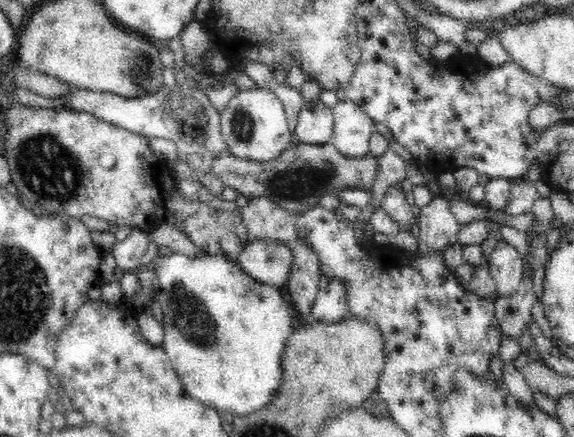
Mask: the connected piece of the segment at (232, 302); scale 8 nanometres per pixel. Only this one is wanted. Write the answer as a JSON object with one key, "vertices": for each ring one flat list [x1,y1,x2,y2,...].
{"vertices":[[175,253,171,257,167,257,163,267,157,267,157,277,152,280,154,287,154,295,156,295,157,303,161,305,163,312,162,327,164,338,162,346,168,355,169,361,173,366,173,370,177,373,179,380,183,383,184,389,191,395,193,399,207,405,210,408,221,413,229,413,237,417,247,417,251,413,259,412,259,409,265,409,263,405,271,404,271,399,275,401,278,395,281,383,281,351,285,349,287,340,293,333,293,317,291,317,291,309,283,299,283,295,279,288,265,285,257,280,254,280,251,275,244,272,236,262,229,261,223,255,202,254,194,257,189,257,185,254]]}

